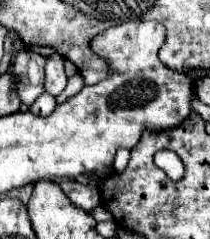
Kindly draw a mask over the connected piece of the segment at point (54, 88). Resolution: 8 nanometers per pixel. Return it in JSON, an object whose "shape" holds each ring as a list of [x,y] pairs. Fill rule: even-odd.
{"shape":[[[52,54],[46,60],[46,92],[58,96],[66,88],[66,74],[64,74],[64,60],[58,54]]]}

